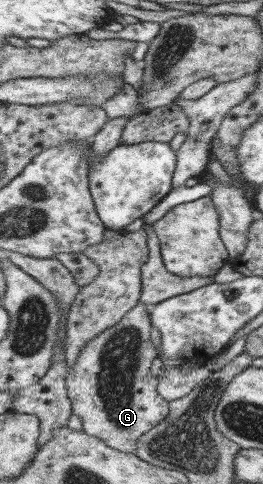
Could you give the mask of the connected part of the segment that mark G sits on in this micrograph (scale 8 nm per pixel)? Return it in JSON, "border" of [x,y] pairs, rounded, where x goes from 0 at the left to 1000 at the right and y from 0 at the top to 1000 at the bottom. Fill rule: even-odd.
{"border":[[[521,622],[452,665],[354,694],[300,721],[278,754],[255,760],[243,783],[274,855],[304,864],[308,888],[323,897],[369,903],[407,921],[479,936],[506,936],[506,924],[521,919],[521,905],[605,876],[643,847],[639,831],[593,810],[601,781],[567,769],[582,740],[601,736],[567,702],[567,678],[559,632]]]}

